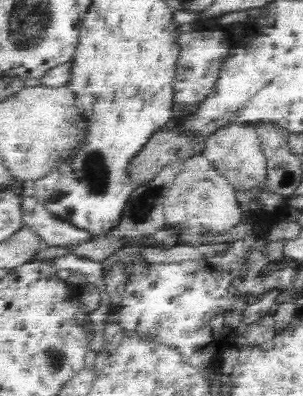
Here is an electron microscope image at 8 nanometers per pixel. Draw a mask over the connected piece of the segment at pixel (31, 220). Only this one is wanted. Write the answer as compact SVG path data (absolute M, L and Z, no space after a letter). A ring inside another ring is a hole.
M21 197L20 214L22 224L36 233L44 246L66 247L87 243L92 239L86 230L64 222L48 212L34 197Z

